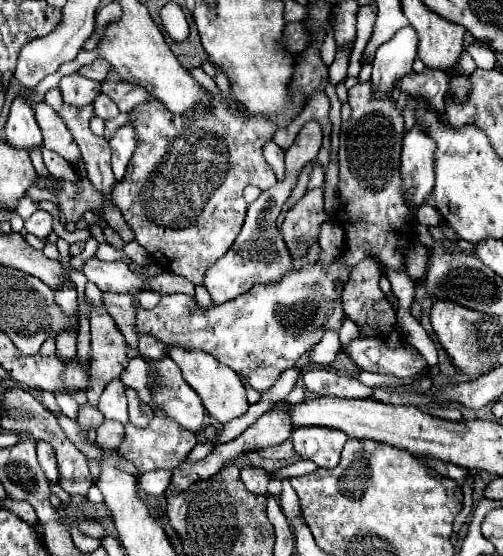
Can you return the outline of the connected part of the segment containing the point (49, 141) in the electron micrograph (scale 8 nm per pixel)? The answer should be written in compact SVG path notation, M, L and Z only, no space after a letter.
M45 101L37 103L33 111L37 117L37 125L43 131L43 147L59 153L69 163L75 163L81 153L77 149L77 143L73 141L73 135L69 133L69 129L65 129L61 117L57 117L57 113Z

